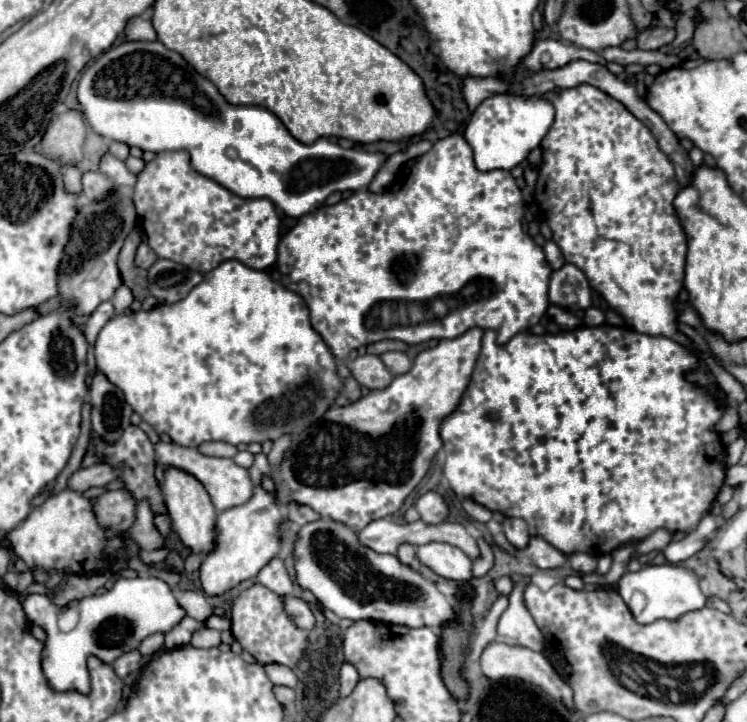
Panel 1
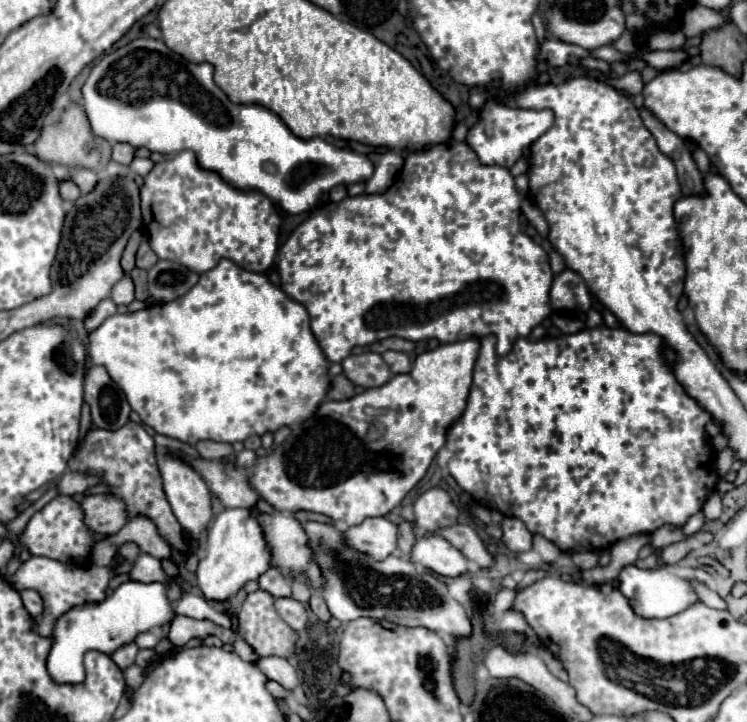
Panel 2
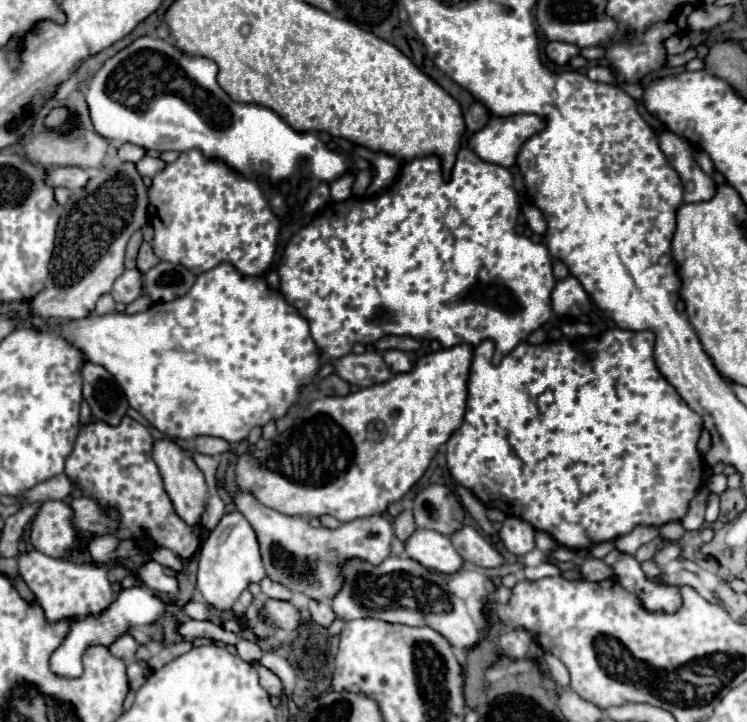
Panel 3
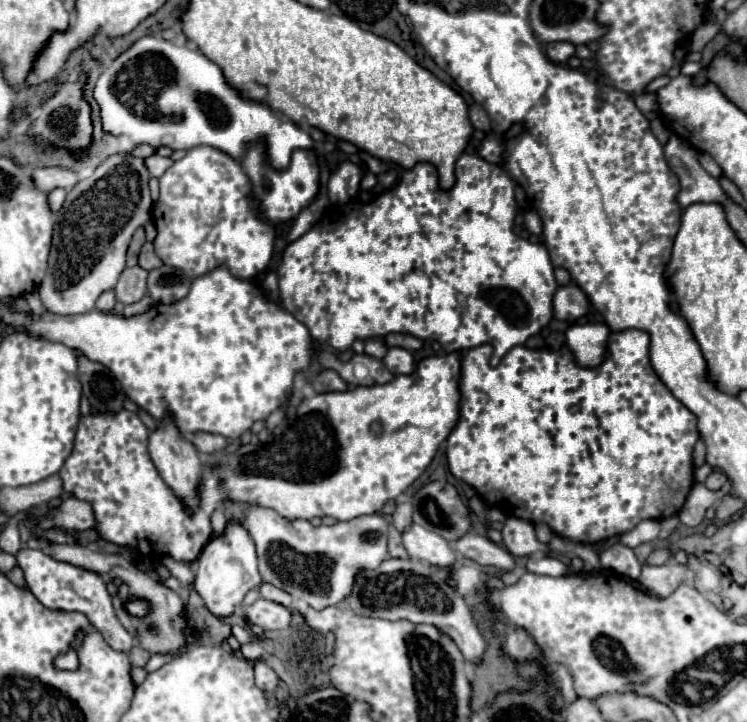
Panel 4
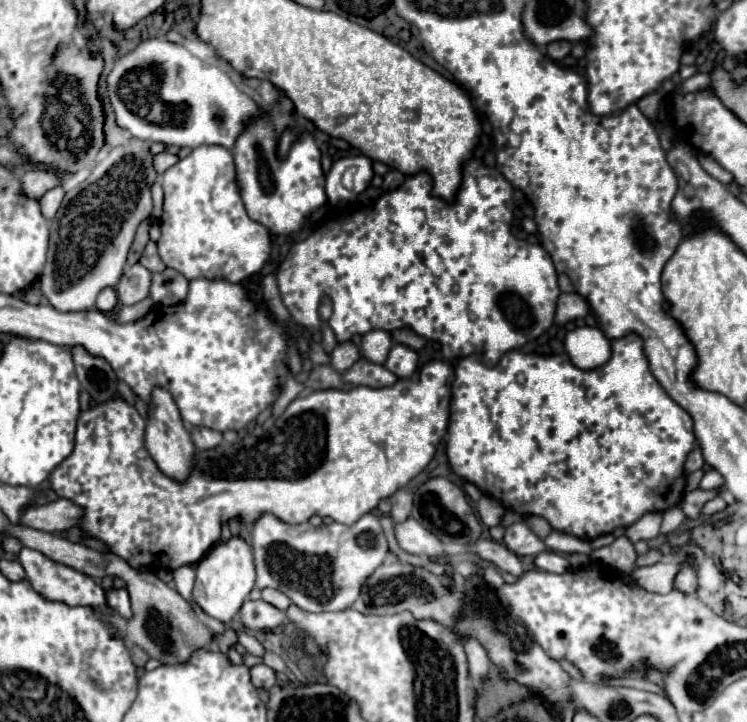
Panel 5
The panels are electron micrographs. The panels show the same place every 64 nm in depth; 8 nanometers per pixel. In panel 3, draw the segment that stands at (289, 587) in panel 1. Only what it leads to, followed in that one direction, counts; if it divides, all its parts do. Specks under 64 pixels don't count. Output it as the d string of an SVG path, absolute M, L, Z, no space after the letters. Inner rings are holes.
M268 576L260 582L260 588L262 588L262 594L266 598L276 598L276 600L290 600L292 598L292 592L284 584L274 582Z

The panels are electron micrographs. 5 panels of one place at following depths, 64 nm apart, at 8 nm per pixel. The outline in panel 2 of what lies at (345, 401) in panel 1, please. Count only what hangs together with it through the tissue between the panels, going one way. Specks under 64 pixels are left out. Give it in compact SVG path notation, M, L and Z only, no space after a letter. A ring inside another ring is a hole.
M336 376L332 382L332 388L328 392L330 400L346 400L354 396L354 386L346 376Z

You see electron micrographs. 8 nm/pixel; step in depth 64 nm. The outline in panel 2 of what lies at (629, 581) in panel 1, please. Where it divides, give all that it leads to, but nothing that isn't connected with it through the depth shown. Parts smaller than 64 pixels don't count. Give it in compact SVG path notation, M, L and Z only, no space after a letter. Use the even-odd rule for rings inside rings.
M626 566L618 576L618 588L620 592L630 600L634 612L640 618L658 618L658 616L674 616L696 604L698 592L694 588L692 580L686 580L682 576L676 576L668 572L664 566L658 566L654 570L640 570L636 566Z

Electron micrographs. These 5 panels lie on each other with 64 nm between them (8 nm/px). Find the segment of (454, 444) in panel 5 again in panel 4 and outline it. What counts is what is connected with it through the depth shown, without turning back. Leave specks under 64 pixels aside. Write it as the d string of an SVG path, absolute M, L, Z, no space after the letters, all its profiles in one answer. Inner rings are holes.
M642 330L610 332L606 350L608 350L606 360L592 368L578 366L568 346L566 350L532 350L532 348L516 346L502 358L502 362L496 368L490 366L490 356L492 356L490 344L482 344L478 348L464 352L462 376L460 376L460 394L462 394L460 420L446 440L448 442L448 448L446 448L448 468L454 474L454 478L470 484L482 496L482 502L488 504L490 508L494 506L502 508L506 516L516 516L532 524L544 522L556 536L566 538L570 542L580 542L580 544L596 544L596 542L620 536L632 530L642 520L664 520L664 518L678 514L690 494L690 488L694 486L692 452L700 436L698 418L680 400L676 400L674 394L656 376L650 364L650 358L648 358L650 336L646 332Z

